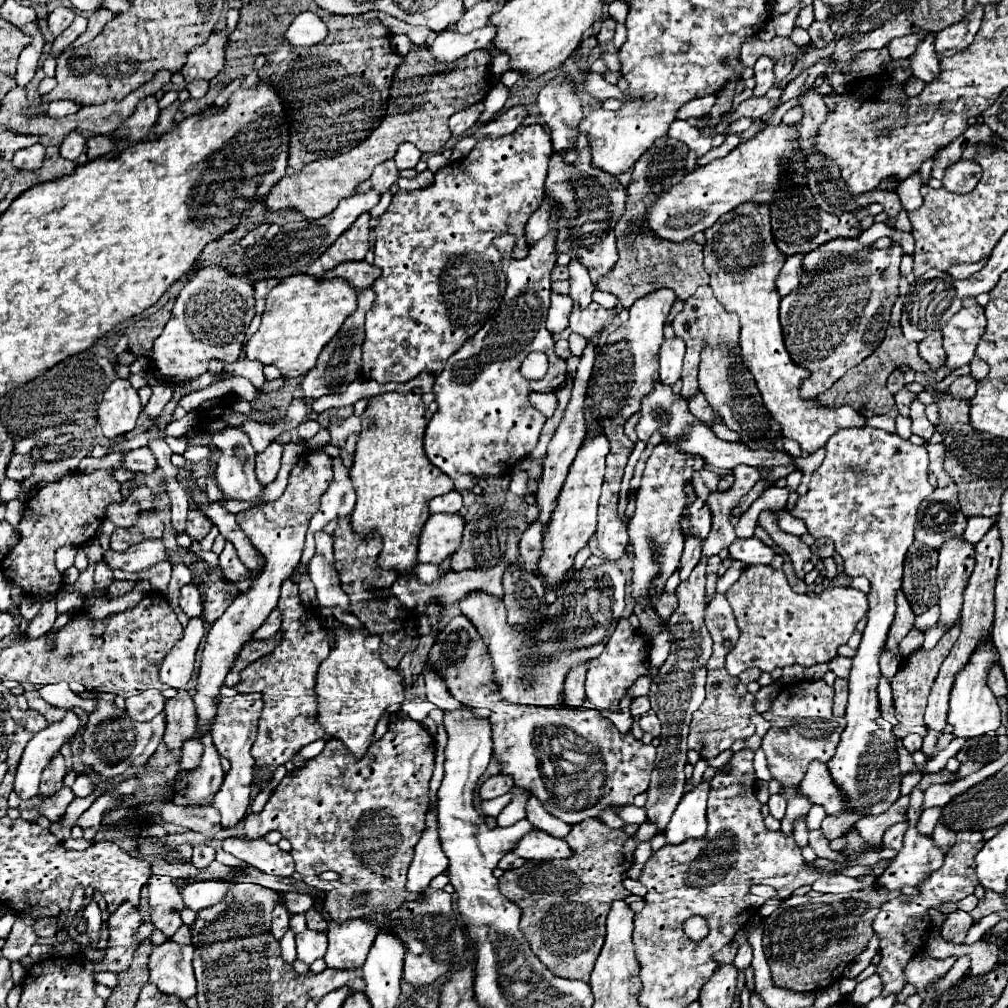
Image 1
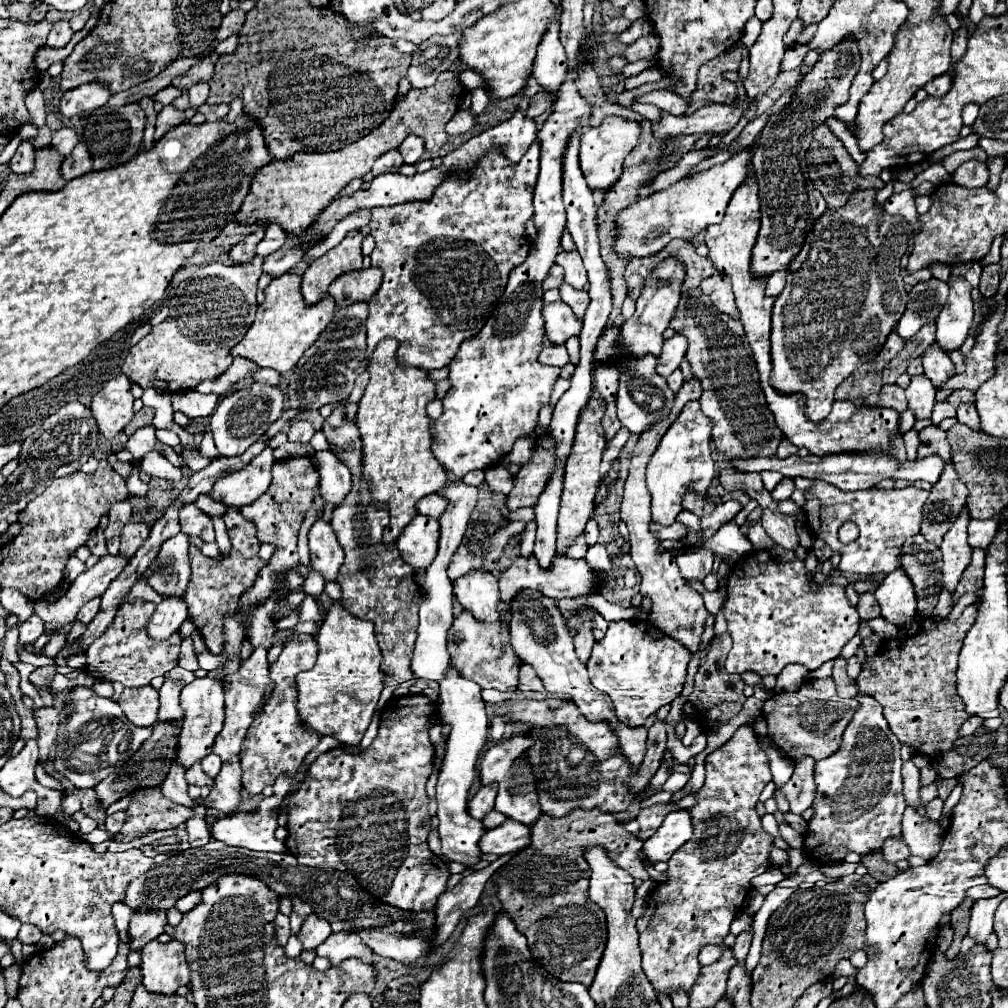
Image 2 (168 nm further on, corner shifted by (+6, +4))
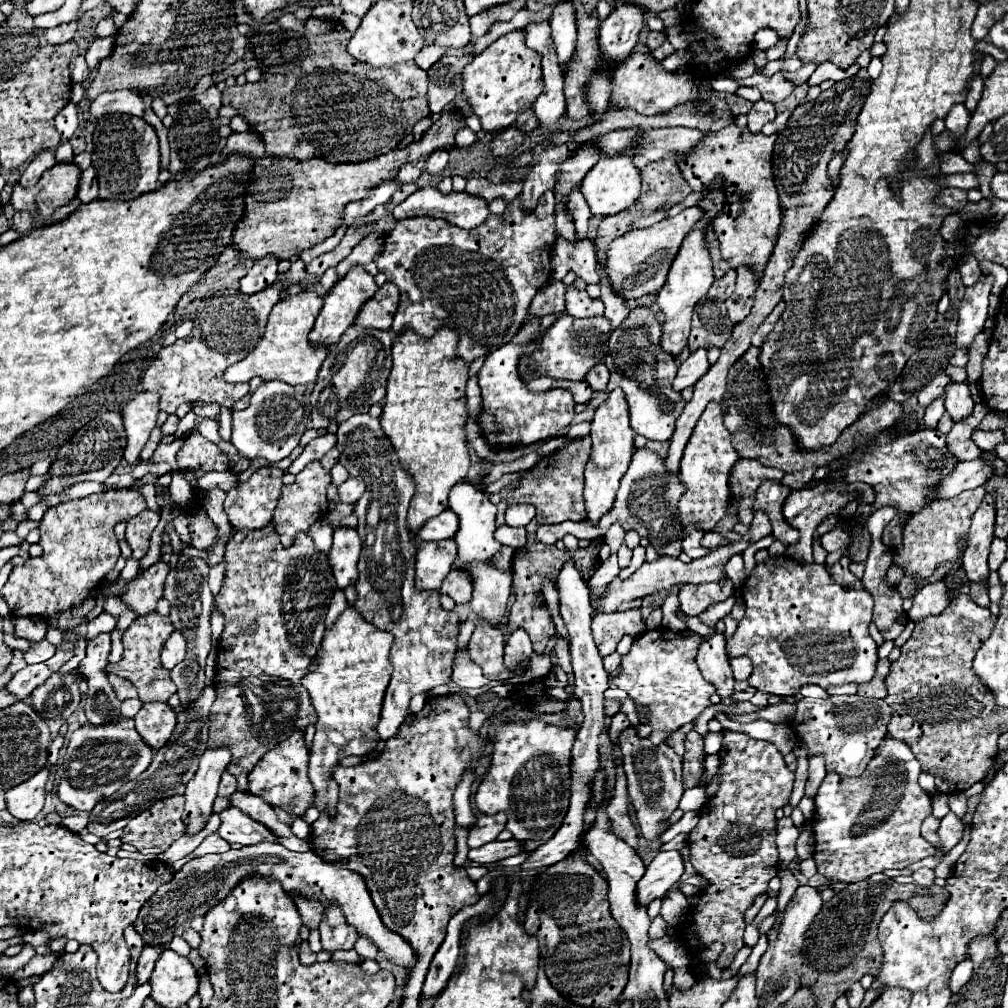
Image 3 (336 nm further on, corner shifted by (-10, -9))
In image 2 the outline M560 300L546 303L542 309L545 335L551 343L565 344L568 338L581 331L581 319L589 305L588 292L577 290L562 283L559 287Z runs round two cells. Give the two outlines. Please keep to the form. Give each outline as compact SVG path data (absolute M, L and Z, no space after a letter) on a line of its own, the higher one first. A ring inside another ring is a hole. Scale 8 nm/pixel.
M565 282L560 285L559 292L560 300L572 309L574 316L579 320L583 319L589 305L588 292L574 289Z
M562 300L546 303L542 309L545 335L551 343L565 344L568 338L581 331L581 320L574 316L572 309Z

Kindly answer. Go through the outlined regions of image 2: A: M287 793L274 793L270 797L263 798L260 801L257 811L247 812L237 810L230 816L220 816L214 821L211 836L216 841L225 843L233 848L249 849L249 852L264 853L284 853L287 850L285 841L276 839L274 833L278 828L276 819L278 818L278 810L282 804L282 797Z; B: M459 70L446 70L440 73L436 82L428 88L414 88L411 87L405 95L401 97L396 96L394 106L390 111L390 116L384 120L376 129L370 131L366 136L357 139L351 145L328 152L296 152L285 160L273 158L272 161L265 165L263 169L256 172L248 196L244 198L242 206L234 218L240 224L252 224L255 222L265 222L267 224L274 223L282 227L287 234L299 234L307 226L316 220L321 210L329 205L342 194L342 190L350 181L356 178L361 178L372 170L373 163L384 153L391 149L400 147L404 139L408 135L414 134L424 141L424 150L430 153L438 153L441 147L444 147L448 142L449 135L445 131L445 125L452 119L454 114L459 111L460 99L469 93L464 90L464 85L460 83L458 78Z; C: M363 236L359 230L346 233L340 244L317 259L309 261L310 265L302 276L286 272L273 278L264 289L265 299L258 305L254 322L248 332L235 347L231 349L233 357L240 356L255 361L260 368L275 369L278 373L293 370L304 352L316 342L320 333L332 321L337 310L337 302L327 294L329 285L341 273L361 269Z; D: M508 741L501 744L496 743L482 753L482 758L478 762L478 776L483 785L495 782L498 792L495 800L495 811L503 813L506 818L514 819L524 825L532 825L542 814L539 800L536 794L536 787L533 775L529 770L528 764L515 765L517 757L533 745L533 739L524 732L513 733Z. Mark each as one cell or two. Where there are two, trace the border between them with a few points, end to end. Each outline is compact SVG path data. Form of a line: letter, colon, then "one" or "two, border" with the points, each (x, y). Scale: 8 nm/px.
A: one
B: one
C: two, border (301, 276), (300, 291), (307, 303), (312, 304), (326, 294)
D: one

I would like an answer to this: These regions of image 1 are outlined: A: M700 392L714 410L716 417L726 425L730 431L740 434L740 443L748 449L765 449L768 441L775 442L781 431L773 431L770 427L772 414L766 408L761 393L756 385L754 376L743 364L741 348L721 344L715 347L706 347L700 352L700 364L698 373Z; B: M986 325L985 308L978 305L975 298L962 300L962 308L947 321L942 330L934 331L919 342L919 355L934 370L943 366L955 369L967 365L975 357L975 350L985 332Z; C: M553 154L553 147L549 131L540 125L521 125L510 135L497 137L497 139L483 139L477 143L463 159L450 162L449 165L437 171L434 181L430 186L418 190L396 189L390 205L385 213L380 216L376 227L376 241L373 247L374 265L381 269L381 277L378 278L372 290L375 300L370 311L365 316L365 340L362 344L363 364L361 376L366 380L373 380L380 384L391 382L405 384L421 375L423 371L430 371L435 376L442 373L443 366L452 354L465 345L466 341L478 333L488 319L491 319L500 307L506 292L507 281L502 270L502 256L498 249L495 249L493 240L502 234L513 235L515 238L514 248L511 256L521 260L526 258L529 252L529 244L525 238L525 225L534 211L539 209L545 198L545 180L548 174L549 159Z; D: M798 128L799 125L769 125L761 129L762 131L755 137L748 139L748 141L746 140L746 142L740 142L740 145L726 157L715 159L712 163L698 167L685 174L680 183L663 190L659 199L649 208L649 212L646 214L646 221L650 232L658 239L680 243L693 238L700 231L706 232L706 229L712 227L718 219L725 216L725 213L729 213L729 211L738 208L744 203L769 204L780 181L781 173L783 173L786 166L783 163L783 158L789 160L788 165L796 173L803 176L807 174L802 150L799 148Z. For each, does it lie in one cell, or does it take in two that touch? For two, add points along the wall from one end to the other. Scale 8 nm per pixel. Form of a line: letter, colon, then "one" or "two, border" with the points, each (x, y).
A: one
B: two, border (941, 330), (942, 346), (946, 356), (945, 365)
C: one
D: one

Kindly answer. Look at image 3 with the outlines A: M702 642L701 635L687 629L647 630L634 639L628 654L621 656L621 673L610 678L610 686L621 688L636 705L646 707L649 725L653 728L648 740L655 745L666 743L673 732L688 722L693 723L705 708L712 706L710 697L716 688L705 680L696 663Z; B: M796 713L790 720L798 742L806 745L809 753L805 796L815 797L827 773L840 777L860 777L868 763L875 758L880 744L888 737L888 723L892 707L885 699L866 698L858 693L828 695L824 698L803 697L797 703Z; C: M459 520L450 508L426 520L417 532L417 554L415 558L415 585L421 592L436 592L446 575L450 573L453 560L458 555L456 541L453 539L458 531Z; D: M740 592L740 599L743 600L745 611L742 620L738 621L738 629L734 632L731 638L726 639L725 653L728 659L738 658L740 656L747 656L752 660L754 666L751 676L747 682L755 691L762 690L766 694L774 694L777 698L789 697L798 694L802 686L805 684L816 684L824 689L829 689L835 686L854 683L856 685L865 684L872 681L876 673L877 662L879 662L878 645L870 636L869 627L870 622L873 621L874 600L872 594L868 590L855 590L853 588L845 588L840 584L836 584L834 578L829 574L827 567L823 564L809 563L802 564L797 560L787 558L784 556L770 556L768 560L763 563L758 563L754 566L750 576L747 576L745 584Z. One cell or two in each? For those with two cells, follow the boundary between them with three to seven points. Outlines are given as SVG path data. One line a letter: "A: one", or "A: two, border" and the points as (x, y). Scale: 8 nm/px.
A: one
B: two, border (809, 755), (820, 754), (824, 758), (824, 766), (827, 772)
C: two, border (452, 539), (435, 541), (418, 541)
D: one

